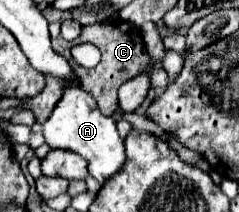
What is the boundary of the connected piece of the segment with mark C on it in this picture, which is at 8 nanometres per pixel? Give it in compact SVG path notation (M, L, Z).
M104 20L104 22L98 22L98 24L96 24L96 32L92 32L84 42L96 44L96 48L102 52L100 64L98 64L96 68L92 68L92 70L86 70L86 68L78 66L78 64L72 60L70 50L72 50L72 46L82 44L80 38L78 38L76 42L66 42L66 40L62 40L62 38L54 38L54 40L52 40L52 46L54 46L54 50L58 50L58 54L62 54L62 56L70 62L70 66L72 66L72 70L74 70L74 76L78 78L80 86L82 86L86 92L90 92L90 96L94 96L94 100L96 100L96 104L98 104L98 110L100 110L102 114L106 114L106 116L112 116L112 114L118 110L118 88L120 88L126 80L132 80L134 76L138 76L138 74L142 74L142 72L148 72L148 74L150 74L150 84L152 84L152 88L162 88L162 90L164 90L164 88L168 86L168 82L170 82L166 70L162 68L162 64L160 64L160 62L152 62L150 54L146 54L146 44L144 44L144 40L142 40L142 30L136 28L136 26L130 26L128 22L122 22L122 20L116 20L116 22L106 22L106 20Z

